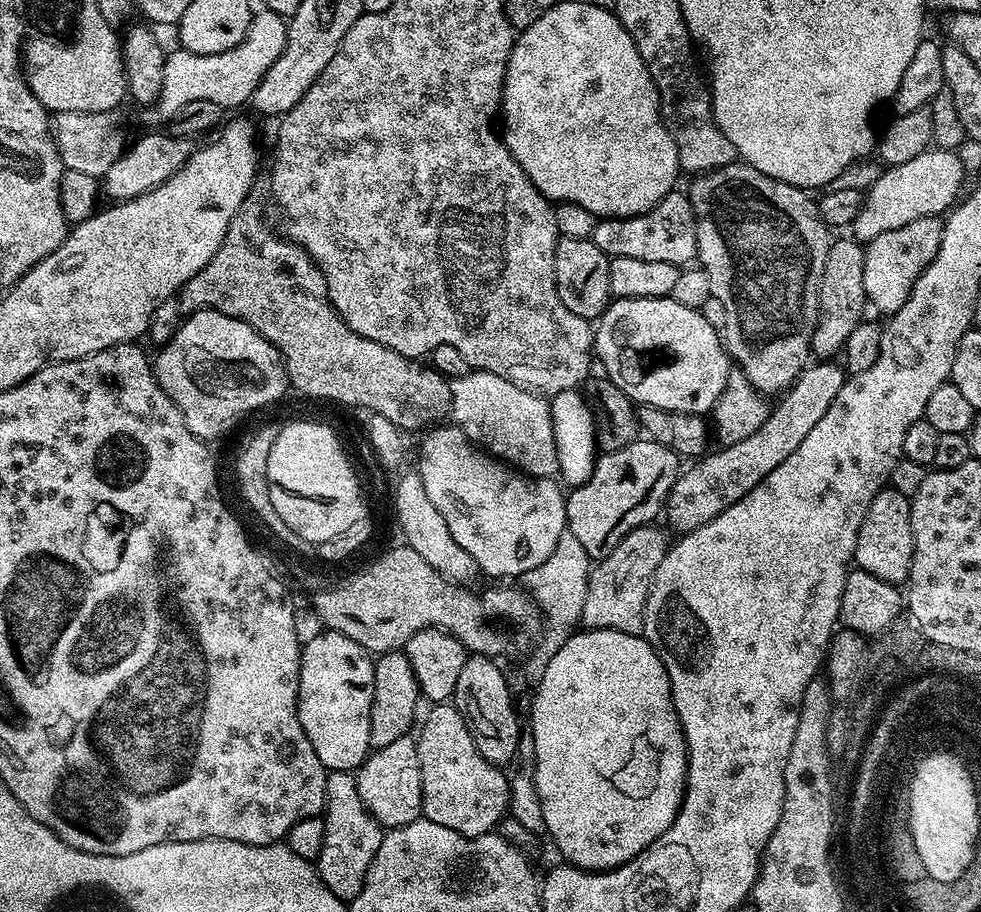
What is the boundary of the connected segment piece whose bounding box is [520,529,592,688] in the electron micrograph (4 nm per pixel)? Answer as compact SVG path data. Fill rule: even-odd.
M565 529L559 536L553 554L550 554L546 562L542 566L529 568L521 575L520 580L523 582L521 585L541 608L542 619L541 640L523 661L524 678L529 683L529 687L535 688L542 682L550 658L558 652L579 625L591 569L591 557L579 544L578 538Z

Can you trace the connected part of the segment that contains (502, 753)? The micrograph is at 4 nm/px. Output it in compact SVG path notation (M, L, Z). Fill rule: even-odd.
M469 655L466 666L462 666L462 671L458 673L454 703L466 722L466 730L470 730L470 738L474 738L474 746L478 746L478 754L482 754L482 758L486 758L486 762L497 766L508 766L515 761L522 724L516 718L518 709L514 703L514 691L512 692L511 686L508 685L503 670L496 664L499 663L491 656Z

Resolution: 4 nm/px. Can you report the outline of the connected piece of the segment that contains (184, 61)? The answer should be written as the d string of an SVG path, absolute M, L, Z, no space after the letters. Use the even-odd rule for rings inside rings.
M260 10L253 15L250 30L238 46L226 50L222 54L190 54L183 50L169 51L165 62L165 78L162 80L161 94L155 104L147 109L144 120L152 124L155 120L170 122L174 114L186 102L218 102L225 110L236 108L239 104L247 105L252 99L258 82L278 62L278 54L286 46L288 25L285 17L277 12Z

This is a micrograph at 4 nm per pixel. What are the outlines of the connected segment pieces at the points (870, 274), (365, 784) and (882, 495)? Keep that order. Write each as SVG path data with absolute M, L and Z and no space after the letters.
M927 216L906 222L906 226L898 226L898 230L886 230L886 234L878 234L878 238L867 241L862 282L867 303L871 307L873 304L878 311L891 314L904 305L914 282L926 270L934 254L938 254L943 229L944 222L940 216Z
M411 735L390 742L390 746L375 749L368 759L355 769L358 798L366 810L385 829L406 826L422 816L422 770L418 766L418 746Z
M891 486L881 488L880 493L870 502L866 518L858 530L858 542L854 564L856 568L874 574L897 586L903 585L910 574L912 555L914 554L914 534L910 526L911 499Z

